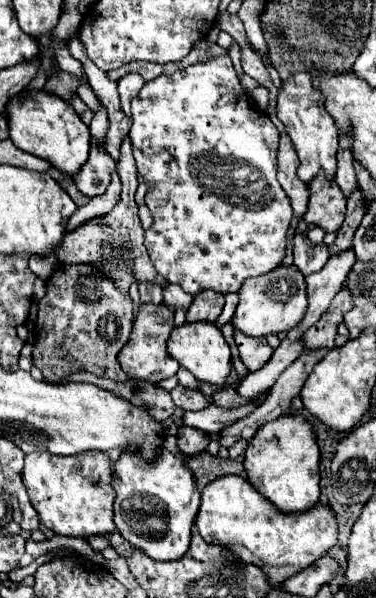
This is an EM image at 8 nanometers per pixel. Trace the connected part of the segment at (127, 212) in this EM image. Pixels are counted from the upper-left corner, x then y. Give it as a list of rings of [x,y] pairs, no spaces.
[[[126,138],[120,148],[120,160],[118,160],[118,174],[122,180],[122,198],[120,202],[104,216],[92,218],[86,224],[78,226],[76,230],[68,232],[64,236],[64,242],[56,248],[56,256],[62,264],[72,266],[72,264],[90,264],[94,266],[104,278],[112,280],[120,292],[128,294],[128,288],[132,282],[150,282],[158,284],[160,288],[166,288],[168,282],[156,272],[154,264],[150,262],[150,256],[144,248],[144,228],[138,218],[138,206],[134,202],[134,194],[138,188],[138,170],[134,164],[132,156],[132,146],[130,140]]]

